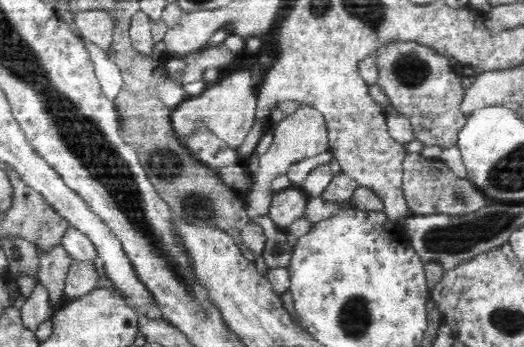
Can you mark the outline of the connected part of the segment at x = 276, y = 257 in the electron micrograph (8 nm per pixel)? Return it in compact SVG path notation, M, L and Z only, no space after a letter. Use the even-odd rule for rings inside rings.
M268 214L249 217L249 223L259 225L266 234L266 249L262 257L267 267L269 269L286 268L293 253L293 247L286 239L287 233L274 226Z

